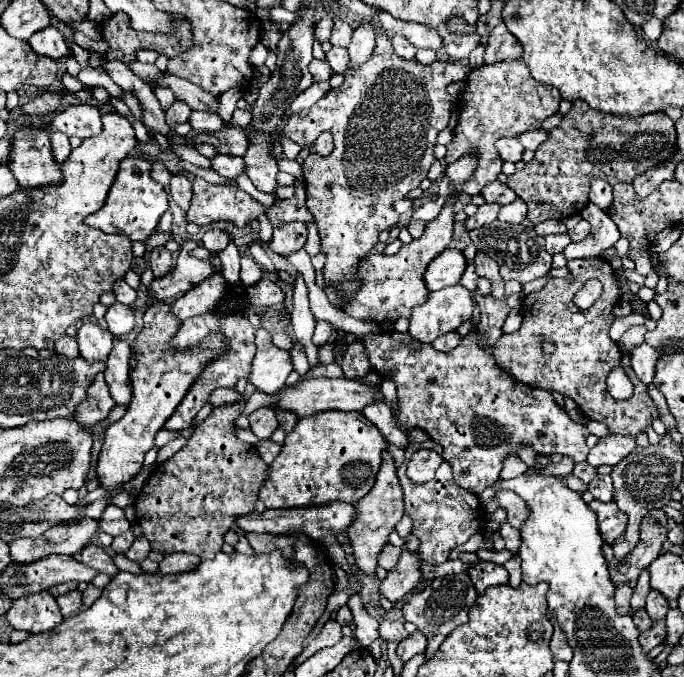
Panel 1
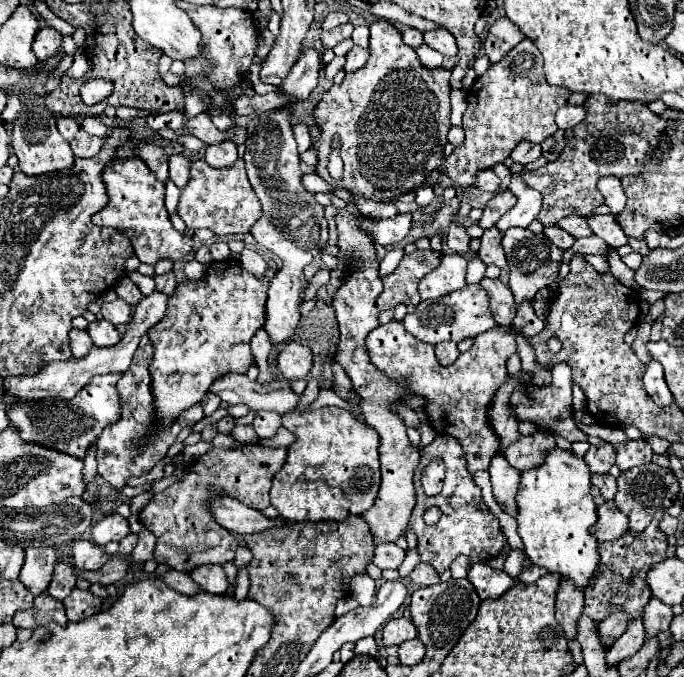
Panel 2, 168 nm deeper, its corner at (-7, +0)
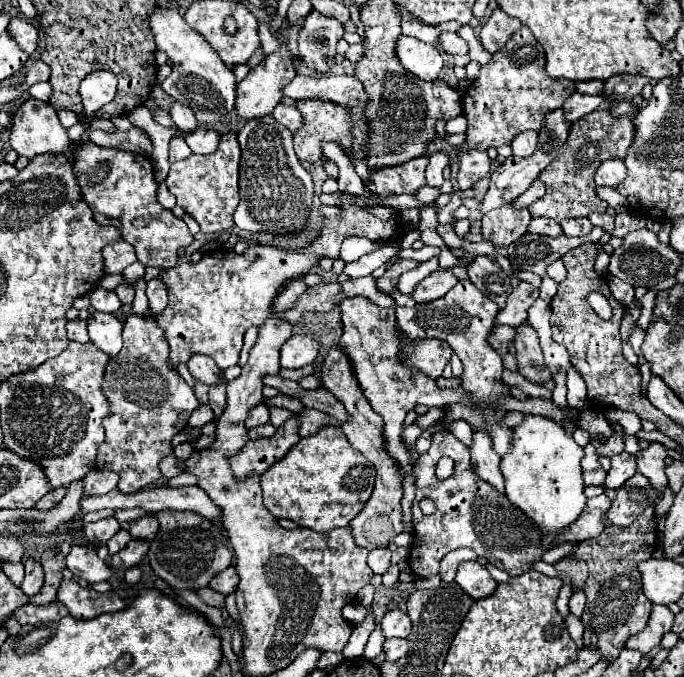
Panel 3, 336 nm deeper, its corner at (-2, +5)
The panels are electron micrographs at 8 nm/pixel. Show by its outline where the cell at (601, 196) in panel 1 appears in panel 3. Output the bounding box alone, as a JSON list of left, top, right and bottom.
[596,159,626,189]

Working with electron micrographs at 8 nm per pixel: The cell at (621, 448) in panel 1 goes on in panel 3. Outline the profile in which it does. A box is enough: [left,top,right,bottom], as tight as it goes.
[604,451,638,489]

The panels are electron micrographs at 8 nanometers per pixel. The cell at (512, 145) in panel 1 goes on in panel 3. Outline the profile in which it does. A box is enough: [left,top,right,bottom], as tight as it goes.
[510,131,538,157]

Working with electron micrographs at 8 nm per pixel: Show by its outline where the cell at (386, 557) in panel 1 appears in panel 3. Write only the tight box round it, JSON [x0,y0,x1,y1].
[368,547,392,573]

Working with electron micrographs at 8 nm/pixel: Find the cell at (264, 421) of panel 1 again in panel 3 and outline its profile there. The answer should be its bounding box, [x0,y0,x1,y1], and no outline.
[246,403,270,429]

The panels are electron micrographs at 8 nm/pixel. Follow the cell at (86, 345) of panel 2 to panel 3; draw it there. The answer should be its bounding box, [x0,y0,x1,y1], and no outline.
[66,319,88,343]

